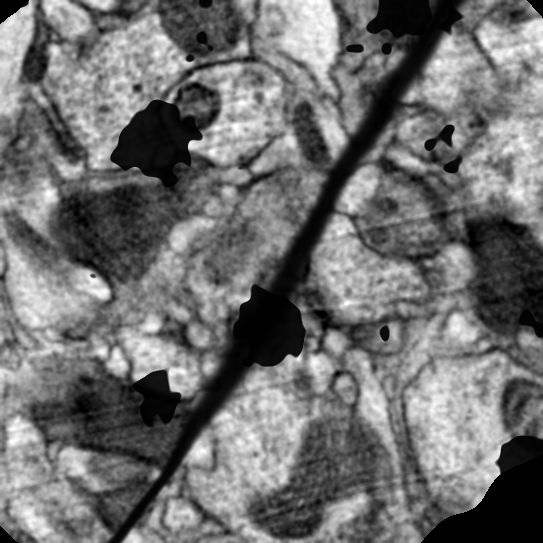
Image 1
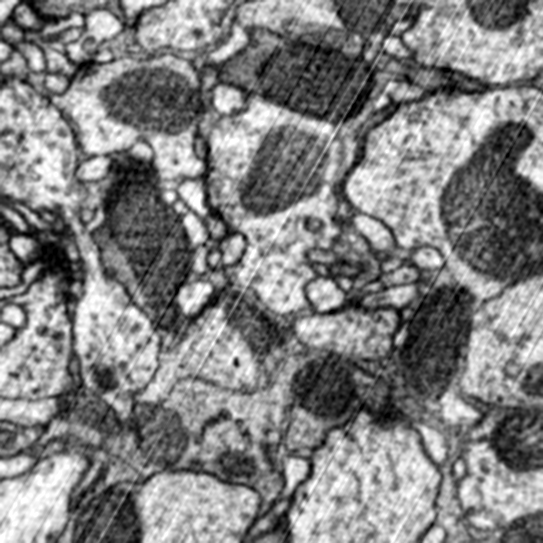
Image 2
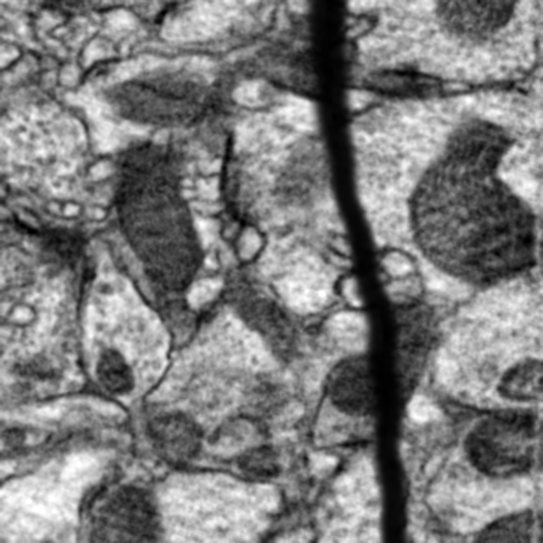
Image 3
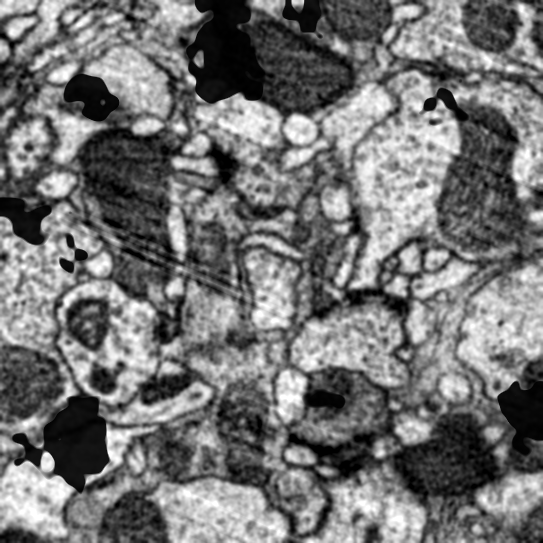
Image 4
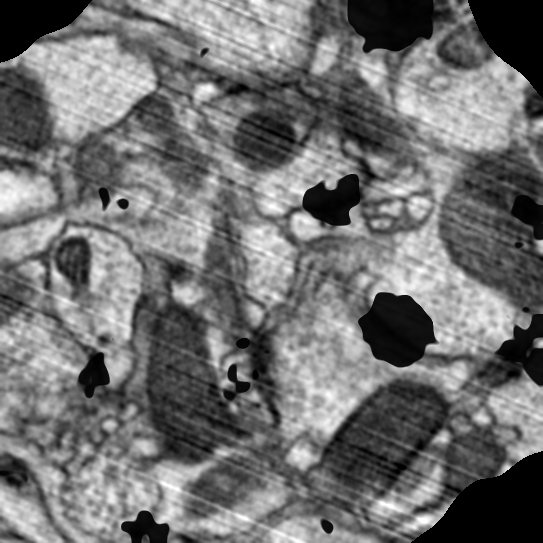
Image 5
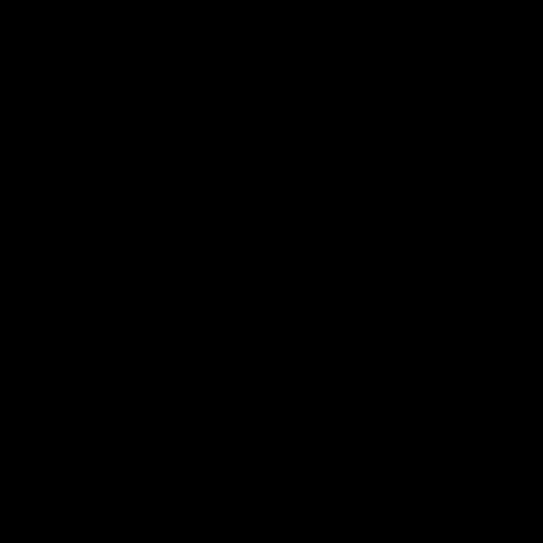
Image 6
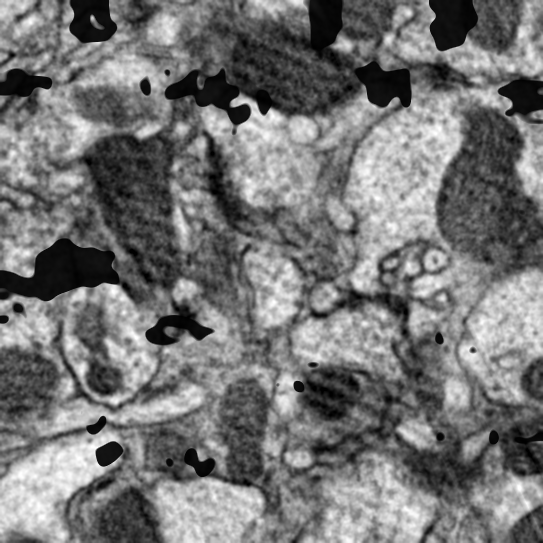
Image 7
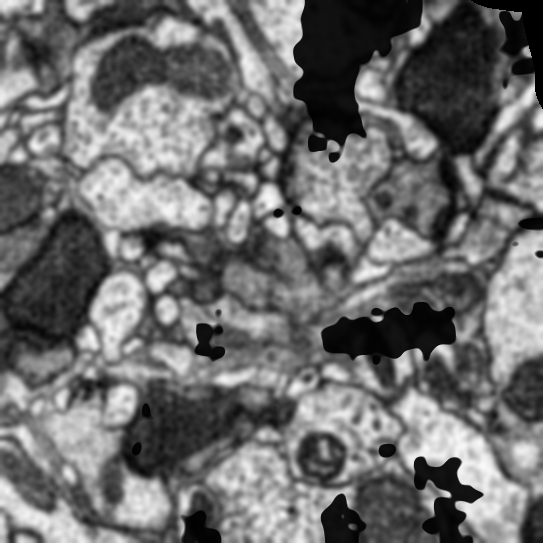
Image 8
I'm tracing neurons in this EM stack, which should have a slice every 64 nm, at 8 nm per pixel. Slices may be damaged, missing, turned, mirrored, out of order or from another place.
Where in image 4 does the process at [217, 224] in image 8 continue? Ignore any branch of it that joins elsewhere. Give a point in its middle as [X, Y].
[341, 229]

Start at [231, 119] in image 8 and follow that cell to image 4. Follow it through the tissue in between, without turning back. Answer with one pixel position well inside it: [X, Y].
[411, 257]

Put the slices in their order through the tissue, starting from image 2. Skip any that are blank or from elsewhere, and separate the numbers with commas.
2, 3, 5, 7, 4, 1, 8

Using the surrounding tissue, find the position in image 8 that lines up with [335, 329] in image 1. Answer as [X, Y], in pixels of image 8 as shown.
[290, 153]

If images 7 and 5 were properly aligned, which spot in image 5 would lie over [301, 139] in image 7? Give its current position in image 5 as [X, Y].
[359, 375]

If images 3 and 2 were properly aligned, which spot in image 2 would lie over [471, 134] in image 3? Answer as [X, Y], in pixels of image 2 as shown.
[493, 131]

